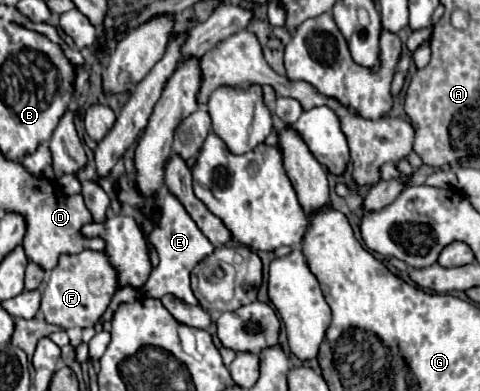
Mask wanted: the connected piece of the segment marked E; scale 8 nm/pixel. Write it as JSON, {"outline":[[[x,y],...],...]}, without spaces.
{"outline":[[[164,189],[164,215],[162,215],[162,229],[154,229],[148,235],[150,243],[154,243],[158,255],[160,255],[160,263],[156,269],[152,269],[150,279],[146,281],[146,295],[148,297],[162,297],[166,293],[176,295],[180,299],[184,299],[190,305],[198,305],[198,299],[192,293],[190,287],[190,273],[196,267],[196,263],[200,263],[204,257],[208,257],[214,251],[214,245],[208,241],[208,237],[196,227],[196,223],[192,221],[192,217],[186,213],[186,209],[182,207],[182,203],[176,199],[176,195],[172,195],[168,189]]]}

